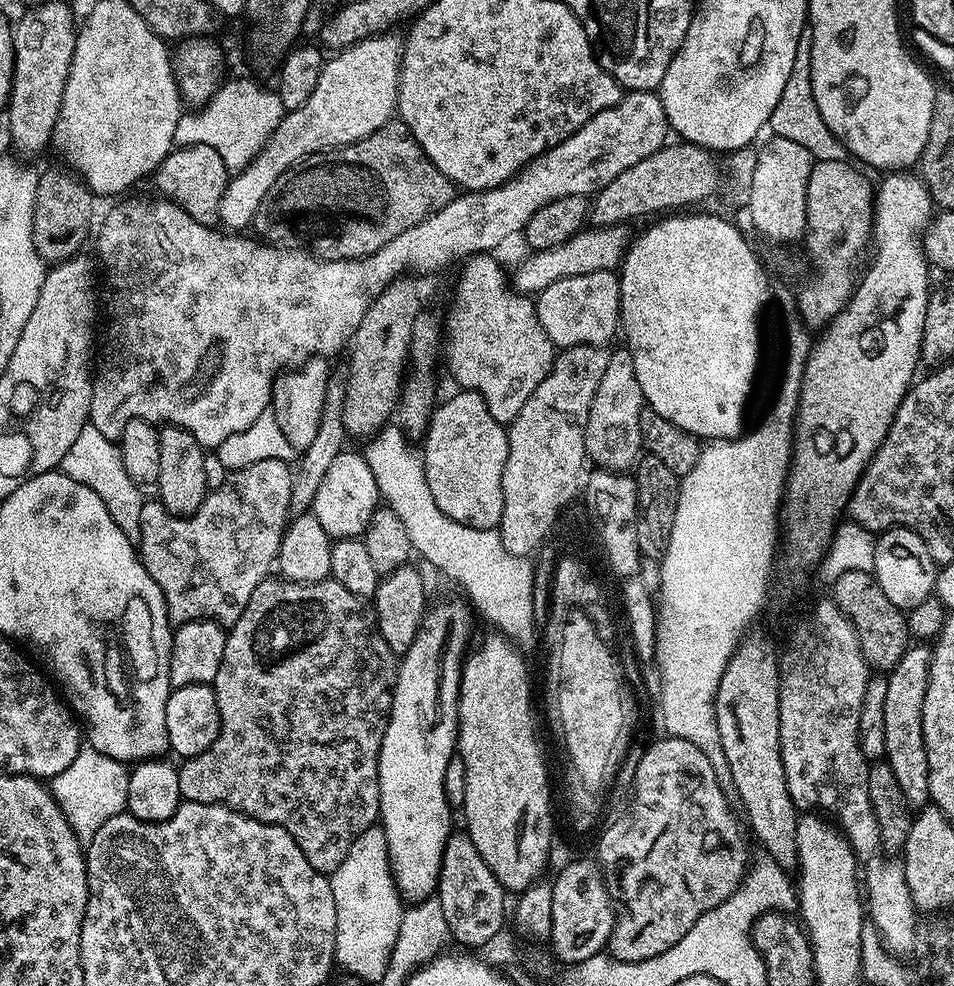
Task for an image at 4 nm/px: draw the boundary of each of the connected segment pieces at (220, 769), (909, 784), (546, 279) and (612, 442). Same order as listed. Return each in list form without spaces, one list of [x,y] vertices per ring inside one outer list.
[[[283,578],[263,580],[258,590],[250,594],[250,602],[246,602],[246,610],[242,610],[238,622],[227,629],[221,665],[218,666],[218,674],[214,674],[212,679],[211,685],[220,715],[218,738],[214,738],[210,750],[202,750],[202,754],[187,757],[178,768],[181,801],[221,804],[243,816],[252,816],[263,824],[276,824],[285,828],[298,842],[302,854],[306,854],[306,862],[310,862],[314,870],[325,874],[330,874],[338,870],[338,866],[342,866],[342,858],[346,858],[352,843],[367,828],[377,823],[380,814],[378,758],[382,750],[382,738],[386,734],[388,717],[392,714],[398,656],[390,650],[390,646],[386,646],[386,638],[382,638],[380,629],[376,627],[373,609],[364,604],[367,603],[361,597],[350,594],[346,586],[331,578],[313,584],[295,584],[294,581]]]
[[[916,642],[908,647],[906,654],[887,673],[886,690],[886,763],[894,770],[898,786],[906,797],[909,809],[919,810],[930,804],[930,762],[926,760],[926,746],[922,734],[922,706],[926,698],[926,686],[930,678],[932,649],[927,643]]]
[[[615,224],[609,228],[593,227],[592,232],[581,230],[571,236],[562,246],[541,252],[533,251],[529,260],[524,260],[516,268],[514,276],[515,291],[521,294],[539,294],[554,282],[562,278],[574,278],[574,274],[594,274],[594,270],[607,272],[619,269],[630,243],[629,229],[623,224]]]
[[[627,350],[613,351],[606,362],[606,374],[602,374],[602,382],[598,382],[598,394],[594,394],[594,402],[590,402],[590,418],[586,422],[584,450],[597,469],[624,474],[641,459],[644,439],[640,415],[645,406],[631,354]]]

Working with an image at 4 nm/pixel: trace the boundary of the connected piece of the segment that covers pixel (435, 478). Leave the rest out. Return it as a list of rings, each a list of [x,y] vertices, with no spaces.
[[[456,390],[445,404],[437,403],[423,444],[426,482],[430,482],[430,494],[438,510],[462,526],[495,529],[502,518],[502,470],[506,470],[508,457],[508,430],[490,414],[484,399],[476,392]]]

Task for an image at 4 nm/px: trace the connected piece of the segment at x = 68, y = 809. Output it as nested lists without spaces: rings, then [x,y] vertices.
[[[84,746],[81,747],[78,758],[74,758],[74,762],[70,762],[62,774],[51,777],[52,796],[82,842],[92,840],[102,827],[102,822],[110,822],[110,818],[127,809],[128,774],[129,769],[121,761],[90,746]]]

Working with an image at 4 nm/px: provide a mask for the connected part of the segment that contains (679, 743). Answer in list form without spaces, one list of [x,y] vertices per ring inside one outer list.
[[[665,735],[663,739],[654,741],[641,754],[640,761],[636,764],[636,781],[632,784],[632,805],[625,810],[621,820],[614,821],[601,834],[600,841],[594,845],[595,854],[600,860],[600,871],[604,873],[604,882],[608,885],[608,895],[612,897],[612,903],[616,909],[614,930],[608,939],[606,952],[612,959],[622,962],[638,962],[646,958],[654,958],[658,954],[678,946],[678,942],[682,942],[682,938],[686,938],[686,934],[690,934],[690,926],[694,926],[694,922],[698,922],[698,918],[702,918],[702,914],[714,910],[714,906],[726,902],[726,898],[730,898],[730,894],[734,894],[738,890],[738,886],[747,876],[750,867],[748,844],[744,841],[745,825],[737,813],[737,817],[732,813],[732,808],[728,805],[729,793],[718,782],[718,778],[714,774],[714,766],[710,766],[710,758],[706,758],[706,754],[702,754],[702,750],[698,750],[698,746],[694,746],[694,742],[686,742],[682,738],[670,735]]]

